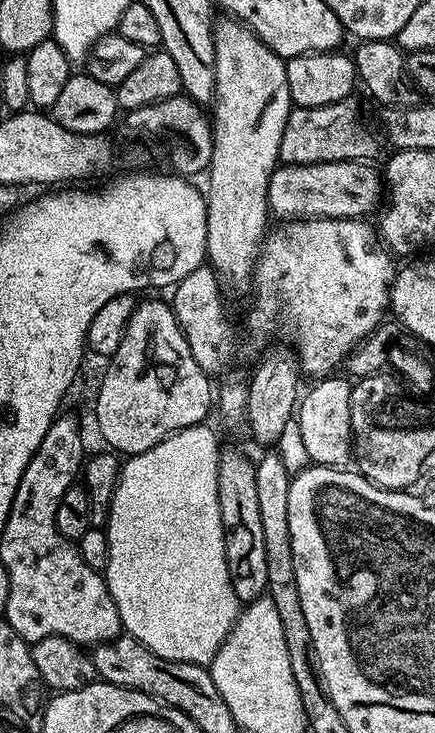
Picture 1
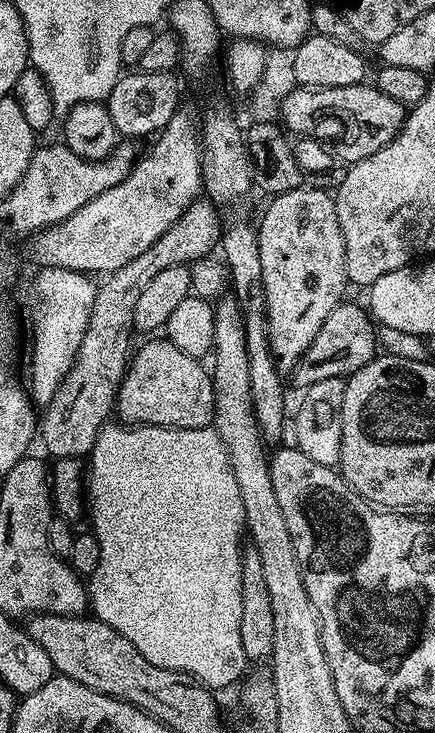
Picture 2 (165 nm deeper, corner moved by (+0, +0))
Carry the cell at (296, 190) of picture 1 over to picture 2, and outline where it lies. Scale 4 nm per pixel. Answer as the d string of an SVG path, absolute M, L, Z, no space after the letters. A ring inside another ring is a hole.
M197 198L184 211L182 218L178 218L178 222L174 222L174 226L170 226L170 230L166 230L150 250L146 250L146 254L138 254L134 262L126 262L126 266L107 273L99 281L94 310L90 312L90 322L82 346L78 346L76 361L58 390L54 390L54 398L50 398L38 420L38 440L44 443L49 457L84 458L91 453L98 434L109 423L111 416L108 415L113 415L116 395L128 370L134 337L134 306L138 306L142 290L146 290L152 279L170 266L191 266L205 259L211 253L208 251L219 245L221 231L222 216L216 205L208 198Z

